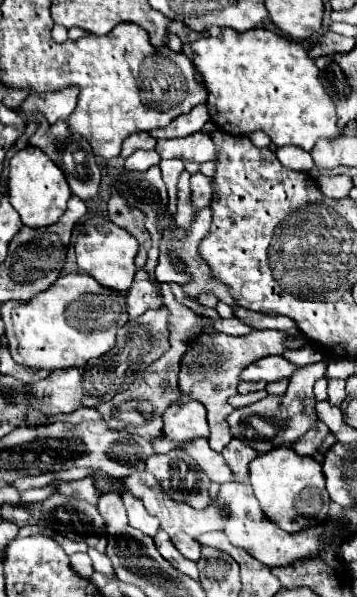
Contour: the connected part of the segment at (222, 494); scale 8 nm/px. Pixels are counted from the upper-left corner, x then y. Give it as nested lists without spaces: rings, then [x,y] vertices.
[[[223,483],[217,497],[211,499],[211,505],[215,505],[217,509],[225,509],[229,513],[229,519],[223,527],[223,531],[227,533],[231,545],[245,549],[249,555],[253,555],[257,561],[261,561],[267,567],[285,567],[287,563],[295,563],[295,559],[309,559],[313,553],[317,553],[323,547],[339,547],[341,539],[335,539],[333,543],[323,543],[321,535],[325,531],[335,531],[333,523],[325,523],[319,527],[311,527],[307,531],[299,531],[299,533],[287,533],[281,527],[277,527],[275,523],[271,523],[265,513],[259,507],[259,501],[255,499],[251,485],[249,483]]]

